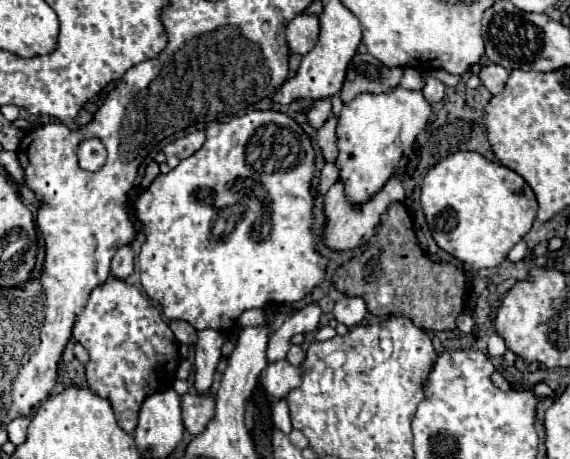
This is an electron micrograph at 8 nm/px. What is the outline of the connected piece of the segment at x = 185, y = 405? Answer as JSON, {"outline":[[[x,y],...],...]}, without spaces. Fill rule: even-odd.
{"outline":[[[187,392],[187,394],[181,396],[181,408],[183,408],[185,430],[191,436],[197,436],[211,422],[215,402],[213,402],[211,396],[201,396],[201,394],[195,394],[195,392]]]}

